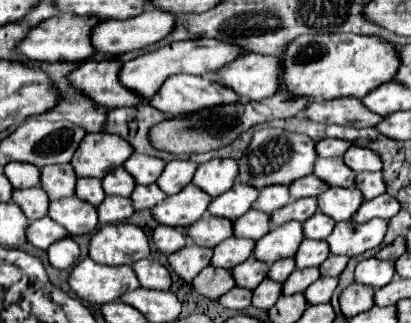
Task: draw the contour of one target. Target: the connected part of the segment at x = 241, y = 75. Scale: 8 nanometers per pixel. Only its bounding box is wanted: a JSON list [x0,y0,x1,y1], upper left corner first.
[214,54,280,100]

